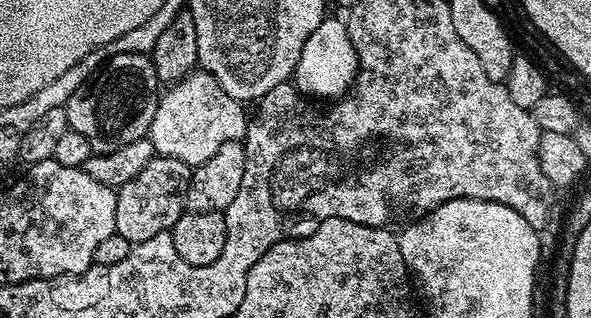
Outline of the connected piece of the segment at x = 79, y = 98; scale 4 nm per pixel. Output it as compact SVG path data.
M140 50L117 52L101 69L84 80L65 103L69 128L91 142L94 153L119 150L130 142L146 139L155 118L159 99L159 81L149 54Z

